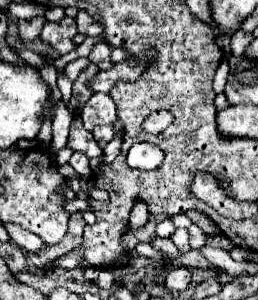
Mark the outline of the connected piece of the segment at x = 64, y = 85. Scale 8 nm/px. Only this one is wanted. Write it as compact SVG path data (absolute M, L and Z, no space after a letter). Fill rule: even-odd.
M62 69L58 71L58 89L62 91L62 101L64 101L64 103L68 103L70 93L72 93L72 81L64 75L64 71L62 71Z

